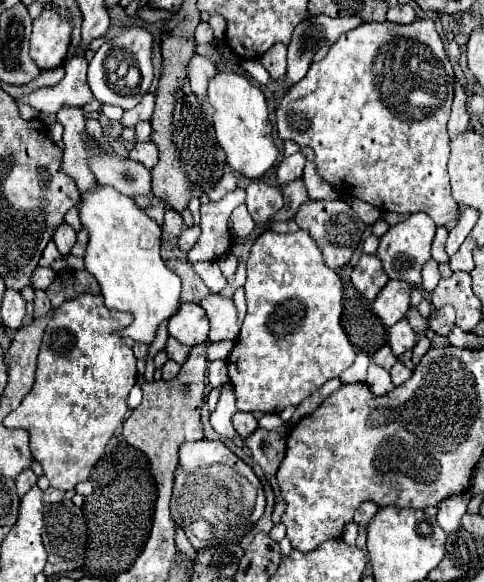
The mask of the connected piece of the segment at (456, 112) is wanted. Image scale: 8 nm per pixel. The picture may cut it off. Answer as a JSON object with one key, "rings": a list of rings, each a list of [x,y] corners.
{"rings":[[[456,84],[456,96],[452,102],[452,114],[448,120],[448,134],[450,138],[456,138],[456,134],[464,134],[468,130],[468,112],[466,112],[466,94],[460,84]]]}

